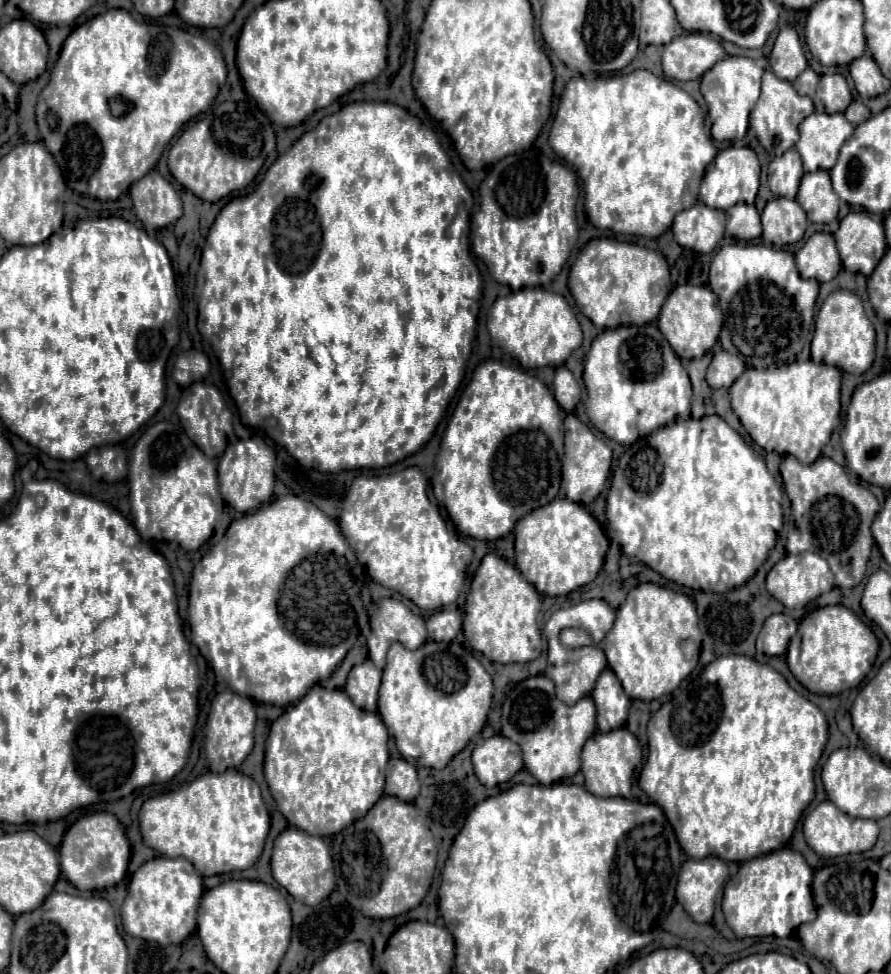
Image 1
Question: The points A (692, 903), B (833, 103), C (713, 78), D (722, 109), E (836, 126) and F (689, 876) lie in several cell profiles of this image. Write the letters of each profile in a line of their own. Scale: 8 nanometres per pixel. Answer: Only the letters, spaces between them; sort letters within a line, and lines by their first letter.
A F
B
C D
E

